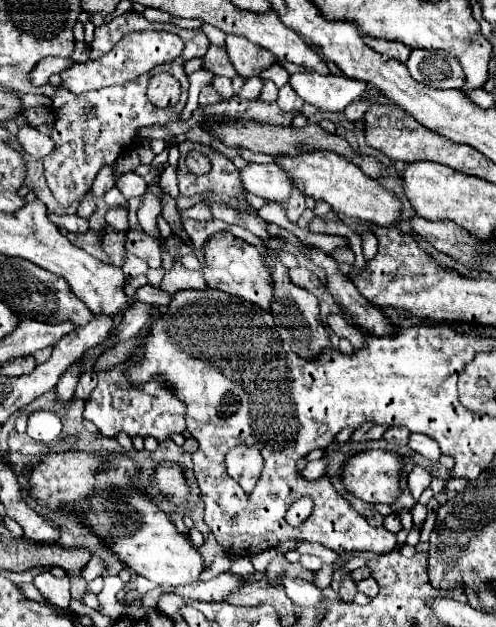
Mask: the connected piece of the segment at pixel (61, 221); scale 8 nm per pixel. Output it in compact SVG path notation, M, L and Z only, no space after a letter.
M47 211L49 220L59 228L65 228L68 231L87 231L87 219L77 217L77 215L57 216Z

